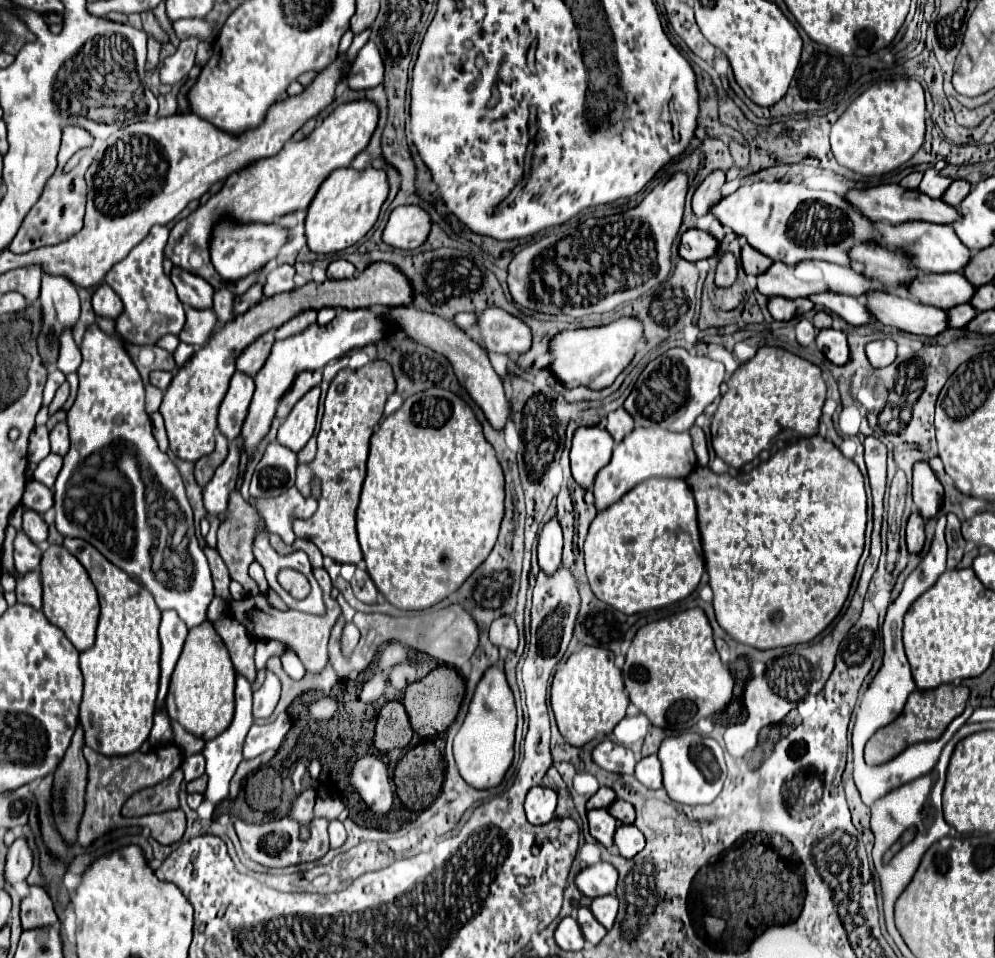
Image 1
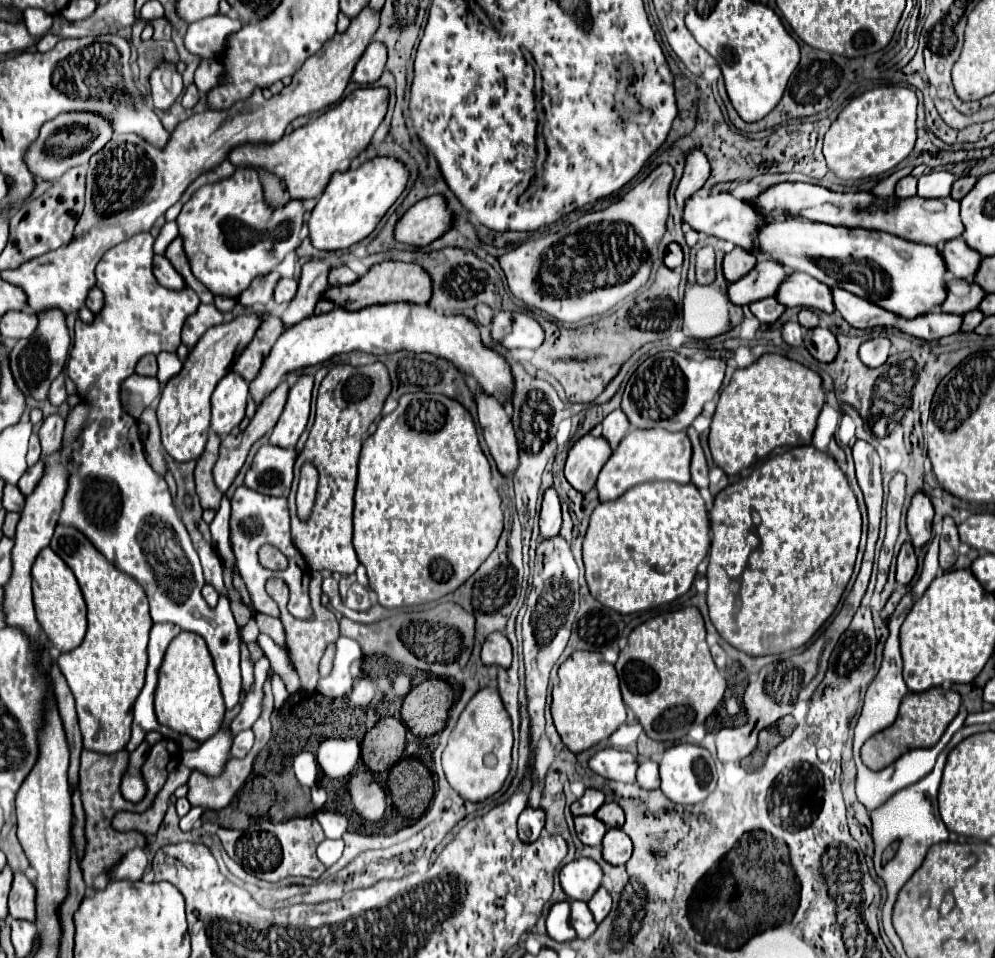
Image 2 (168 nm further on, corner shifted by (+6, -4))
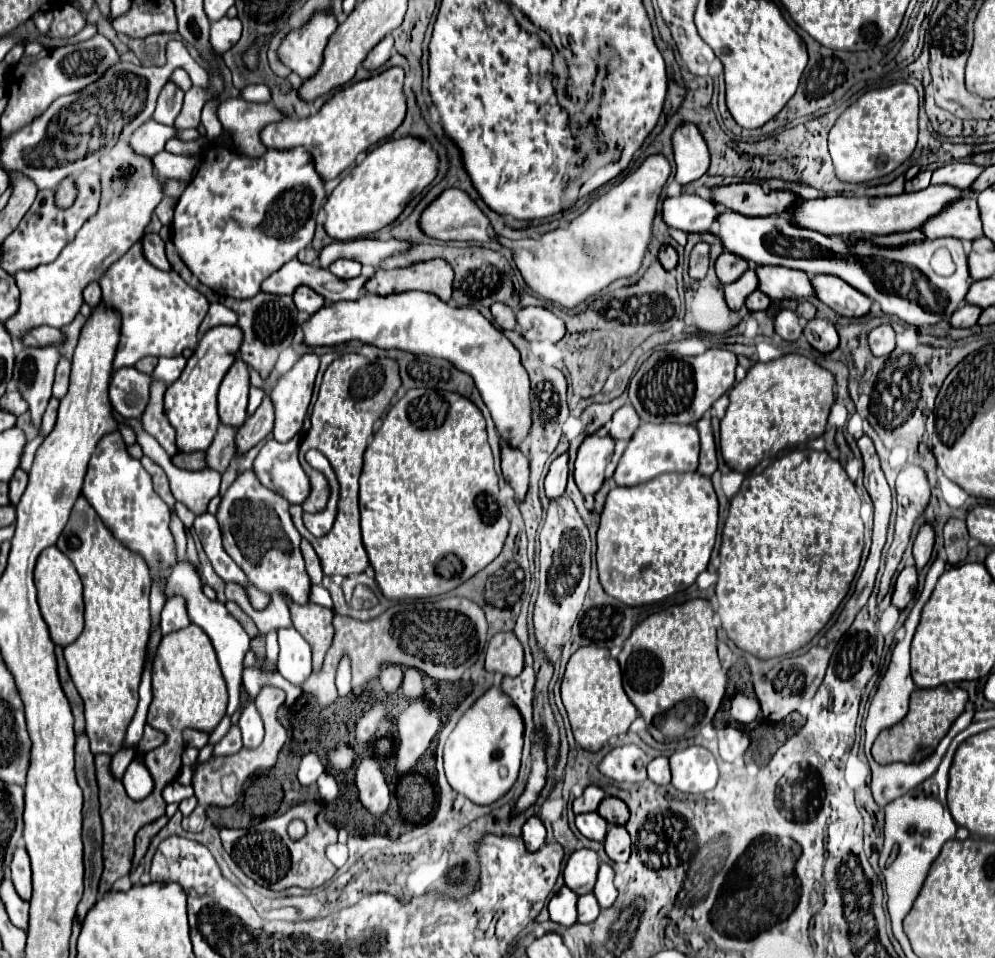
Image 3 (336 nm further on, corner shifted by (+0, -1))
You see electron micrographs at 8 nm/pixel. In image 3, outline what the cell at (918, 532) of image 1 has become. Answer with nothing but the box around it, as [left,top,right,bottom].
[891,567,917,611]

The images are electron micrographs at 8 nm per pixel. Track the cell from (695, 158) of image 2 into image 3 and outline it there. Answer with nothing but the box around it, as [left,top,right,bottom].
[671,123,709,185]

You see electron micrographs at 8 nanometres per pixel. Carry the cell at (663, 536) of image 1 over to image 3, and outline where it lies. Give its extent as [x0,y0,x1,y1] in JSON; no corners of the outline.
[597,473,717,607]

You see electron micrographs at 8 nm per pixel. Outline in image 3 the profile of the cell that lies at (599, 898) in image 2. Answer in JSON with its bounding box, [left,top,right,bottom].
[593,863,617,909]

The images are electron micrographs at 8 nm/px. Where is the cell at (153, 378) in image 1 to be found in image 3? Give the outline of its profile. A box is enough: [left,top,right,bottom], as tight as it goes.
[109,367,151,419]

